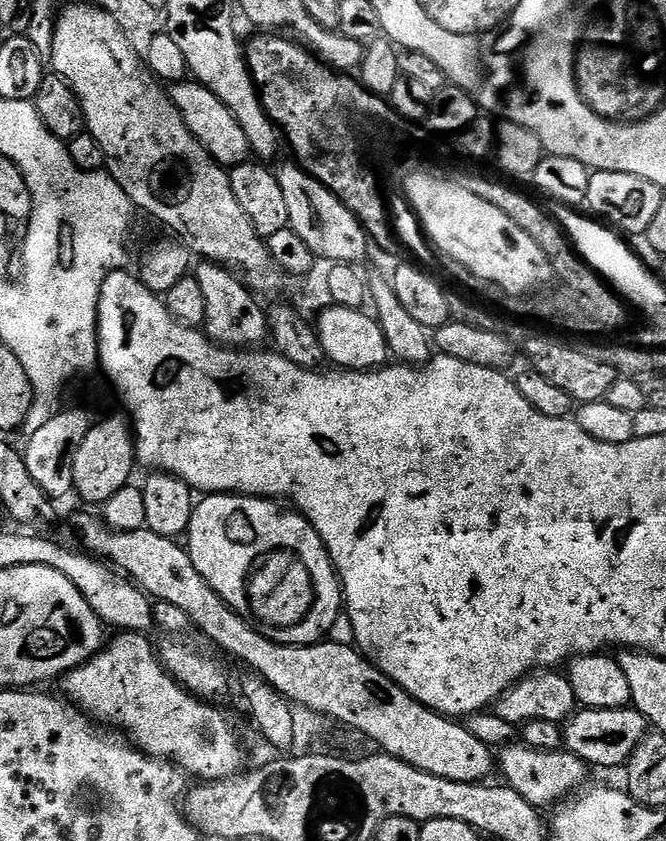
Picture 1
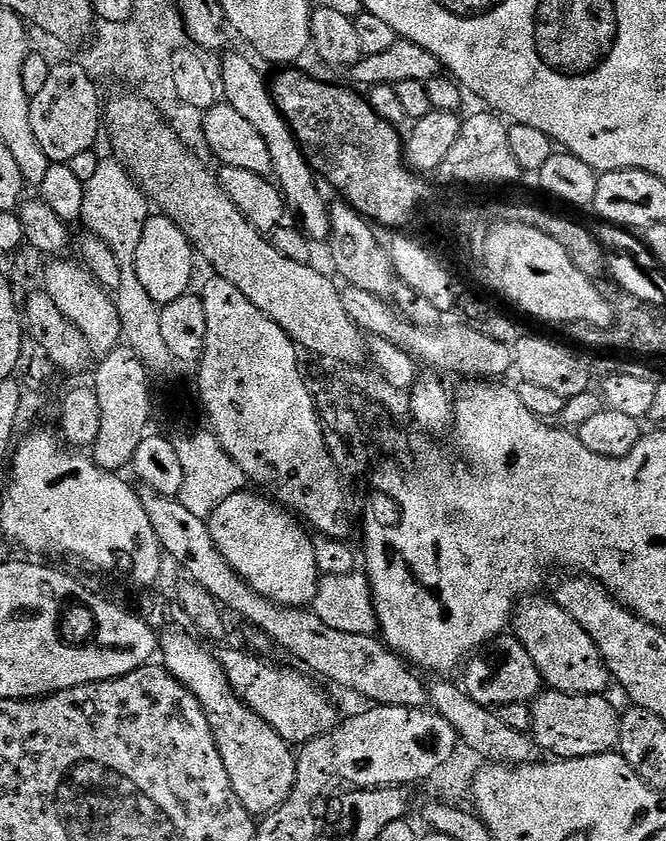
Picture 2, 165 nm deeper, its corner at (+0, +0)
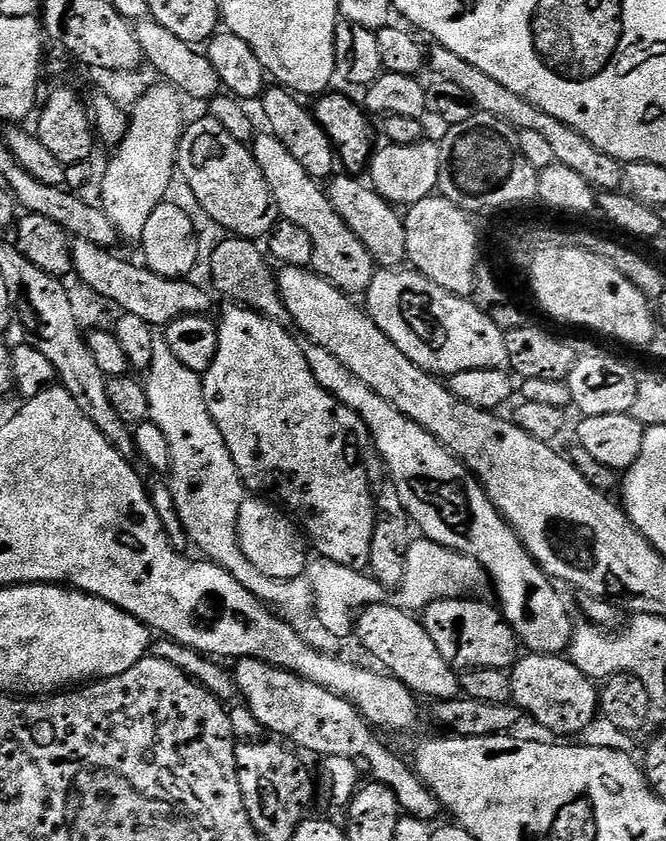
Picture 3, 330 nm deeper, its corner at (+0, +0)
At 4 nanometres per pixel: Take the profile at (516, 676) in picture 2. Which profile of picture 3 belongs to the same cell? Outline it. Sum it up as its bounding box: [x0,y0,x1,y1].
[422,599,518,670]

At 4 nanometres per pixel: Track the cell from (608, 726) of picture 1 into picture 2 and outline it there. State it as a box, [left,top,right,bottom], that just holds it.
[530,690,621,760]

